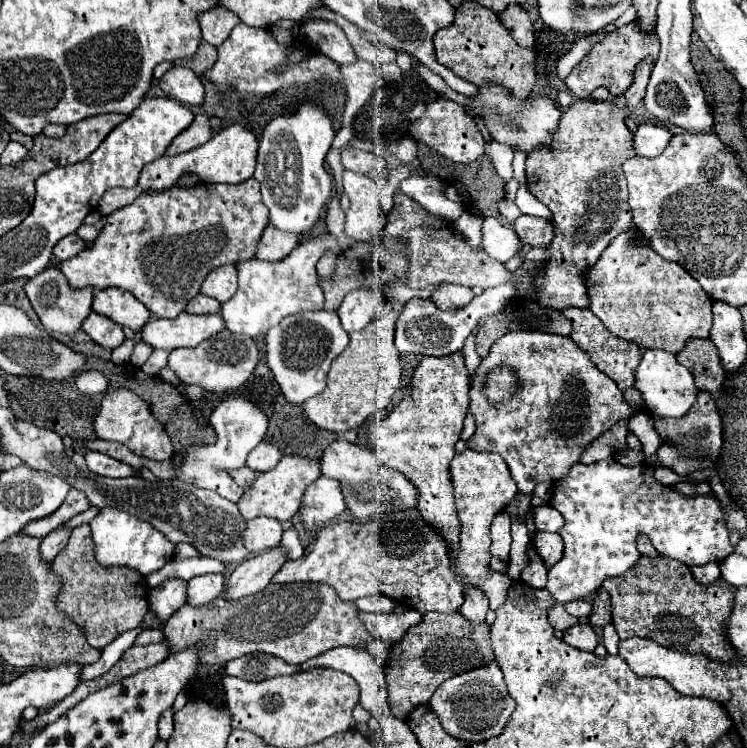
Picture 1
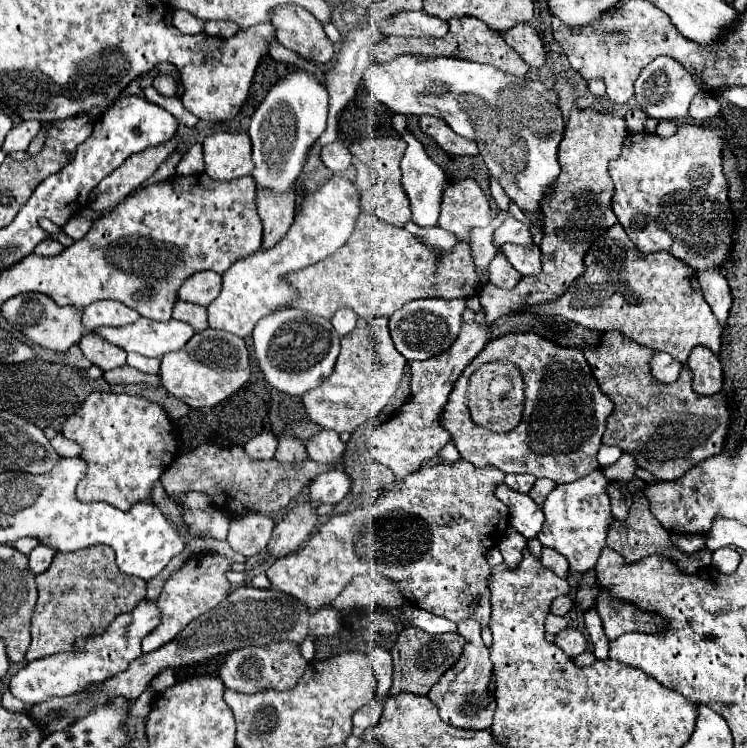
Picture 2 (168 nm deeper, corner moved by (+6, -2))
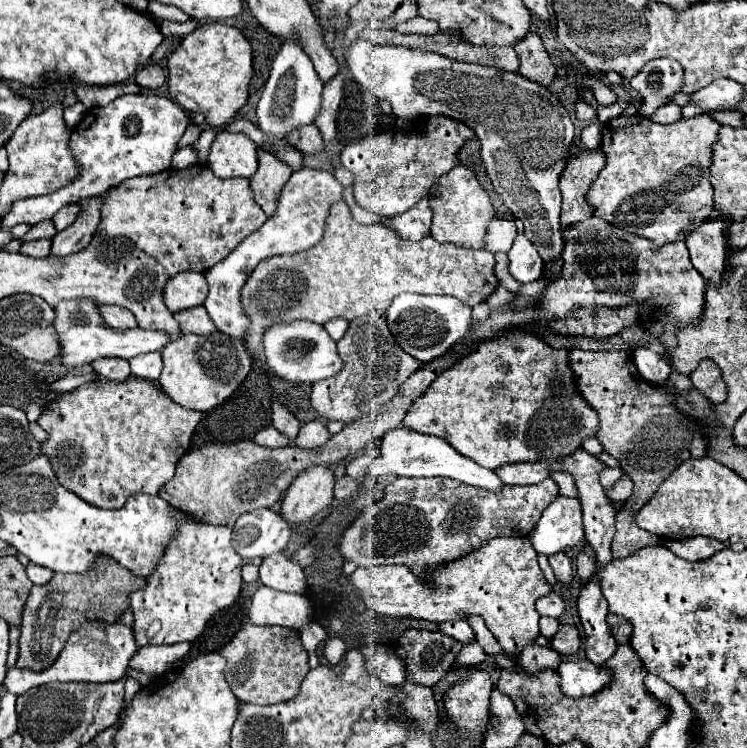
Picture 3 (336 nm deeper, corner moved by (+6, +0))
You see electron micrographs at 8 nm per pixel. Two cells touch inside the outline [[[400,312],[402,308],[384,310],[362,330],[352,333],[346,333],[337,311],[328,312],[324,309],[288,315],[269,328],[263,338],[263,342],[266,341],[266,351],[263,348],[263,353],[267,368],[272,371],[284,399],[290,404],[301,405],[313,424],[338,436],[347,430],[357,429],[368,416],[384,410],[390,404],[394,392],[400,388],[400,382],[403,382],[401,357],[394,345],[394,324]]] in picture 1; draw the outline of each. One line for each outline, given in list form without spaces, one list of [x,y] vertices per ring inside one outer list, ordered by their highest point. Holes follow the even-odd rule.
[[[402,308],[384,310],[362,330],[349,333],[348,346],[332,361],[326,388],[301,405],[313,424],[341,436],[347,430],[357,429],[368,416],[390,404],[403,382],[401,357],[394,345],[394,324],[400,312]]]
[[[307,310],[288,315],[266,331],[263,353],[281,394],[290,404],[302,405],[324,391],[332,361],[349,343],[349,333],[342,327],[337,311]]]

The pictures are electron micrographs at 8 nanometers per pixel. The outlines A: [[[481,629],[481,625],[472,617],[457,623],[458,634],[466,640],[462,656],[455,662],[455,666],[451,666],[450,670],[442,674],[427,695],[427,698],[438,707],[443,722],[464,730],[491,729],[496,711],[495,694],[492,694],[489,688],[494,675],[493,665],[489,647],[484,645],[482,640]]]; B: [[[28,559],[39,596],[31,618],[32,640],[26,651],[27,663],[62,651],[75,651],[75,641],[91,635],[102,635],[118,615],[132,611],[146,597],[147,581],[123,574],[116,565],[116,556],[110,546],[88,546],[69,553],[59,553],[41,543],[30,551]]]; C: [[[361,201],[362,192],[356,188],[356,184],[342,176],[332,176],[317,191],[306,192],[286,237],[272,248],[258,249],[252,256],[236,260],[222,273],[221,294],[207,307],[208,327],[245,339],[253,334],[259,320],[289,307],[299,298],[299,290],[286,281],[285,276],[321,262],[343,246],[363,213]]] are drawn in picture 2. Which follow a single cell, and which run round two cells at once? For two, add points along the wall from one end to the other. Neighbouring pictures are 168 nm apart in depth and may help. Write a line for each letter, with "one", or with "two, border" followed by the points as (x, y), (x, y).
A: one
B: two, border (56, 552), (45, 570), (35, 575)
C: one

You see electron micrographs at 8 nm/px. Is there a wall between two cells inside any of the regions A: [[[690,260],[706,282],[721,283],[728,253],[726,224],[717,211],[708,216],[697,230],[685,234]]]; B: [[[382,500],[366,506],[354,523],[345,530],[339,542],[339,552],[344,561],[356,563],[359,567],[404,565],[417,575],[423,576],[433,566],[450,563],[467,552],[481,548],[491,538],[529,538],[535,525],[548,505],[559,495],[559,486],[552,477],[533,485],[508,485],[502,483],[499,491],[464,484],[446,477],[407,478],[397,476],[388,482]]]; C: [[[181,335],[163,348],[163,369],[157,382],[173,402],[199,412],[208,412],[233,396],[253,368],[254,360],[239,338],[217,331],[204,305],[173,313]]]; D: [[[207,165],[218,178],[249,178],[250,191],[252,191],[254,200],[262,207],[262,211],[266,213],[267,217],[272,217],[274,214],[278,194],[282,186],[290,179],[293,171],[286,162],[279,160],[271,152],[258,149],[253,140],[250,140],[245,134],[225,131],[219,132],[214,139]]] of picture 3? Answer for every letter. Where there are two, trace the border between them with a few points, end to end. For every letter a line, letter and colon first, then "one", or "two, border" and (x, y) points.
A: one
B: one
C: two, border (217, 331), (201, 335), (195, 333), (181, 335)
D: two, border (258, 149), (256, 152), (257, 167), (249, 178)

